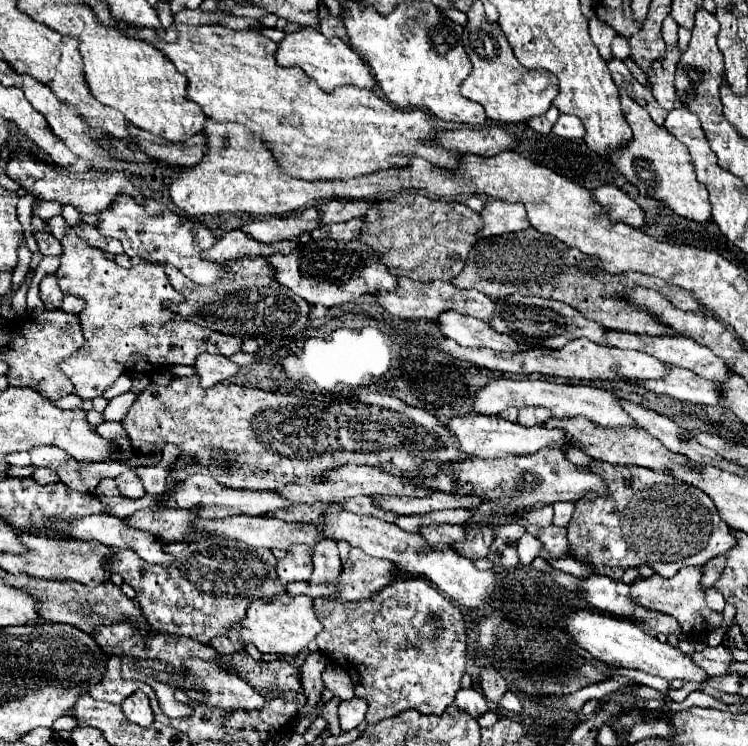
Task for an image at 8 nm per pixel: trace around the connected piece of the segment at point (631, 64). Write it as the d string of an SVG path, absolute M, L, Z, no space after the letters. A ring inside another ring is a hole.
M626 58L626 60L624 60L624 64L626 64L626 66L628 66L628 70L632 72L632 76L640 82L640 84L646 86L647 74L640 68L640 66L636 64L632 58Z

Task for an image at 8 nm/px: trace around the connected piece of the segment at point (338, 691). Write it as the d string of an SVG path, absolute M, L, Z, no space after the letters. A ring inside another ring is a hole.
M326 664L326 670L322 674L322 680L324 680L324 686L328 690L332 690L334 696L338 696L340 700L350 700L354 696L352 682L350 682L348 674L340 666Z

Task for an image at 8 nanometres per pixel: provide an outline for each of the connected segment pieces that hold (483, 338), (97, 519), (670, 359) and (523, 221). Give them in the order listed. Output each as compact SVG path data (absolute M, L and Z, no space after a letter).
M450 310L450 314L440 314L436 320L438 326L442 328L444 336L456 340L460 346L468 348L490 348L496 352L526 352L532 346L524 342L516 342L510 334L500 334L488 326L488 322L472 318L472 316L462 316Z
M100 514L100 516L88 516L88 518L76 518L72 526L68 526L68 532L72 538L78 540L96 540L108 548L116 550L132 550L142 560L150 564L172 564L176 558L168 552L164 552L164 542L160 538L152 538L152 534L136 530L128 526L122 518Z
M610 330L608 332L608 346L614 348L628 348L628 350L638 350L644 354L650 354L654 358L660 358L662 362L668 362L672 366L680 366L680 368L688 368L704 378L714 378L716 382L726 382L728 376L732 376L732 370L726 366L726 362L722 358L718 358L710 348L694 342L692 338L686 336L640 336L640 334L628 334L628 332L616 332Z
M488 200L480 216L484 220L480 236L500 236L506 232L518 232L530 228L530 222L526 218L526 208L520 202Z

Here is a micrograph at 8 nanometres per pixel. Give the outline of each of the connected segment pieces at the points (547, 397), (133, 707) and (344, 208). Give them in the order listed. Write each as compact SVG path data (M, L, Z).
M492 380L488 382L480 392L476 392L474 410L478 414L500 414L506 408L524 408L524 406L544 406L552 412L554 418L572 418L572 416L584 416L592 420L598 426L604 428L636 428L636 422L628 416L628 412L622 408L618 396L604 388L590 388L590 386L572 386L570 382L556 382L556 380Z
M142 692L138 694L132 694L128 698L128 710L130 712L130 722L136 722L140 726L150 726L154 722L154 716L152 716L152 710L148 704L148 696Z
M328 200L318 206L322 210L322 224L330 222L346 222L352 218L362 218L370 208L372 202L368 200Z

